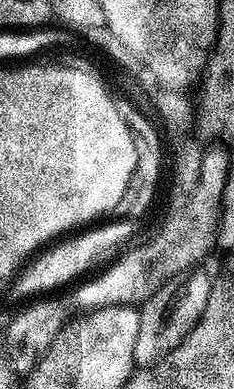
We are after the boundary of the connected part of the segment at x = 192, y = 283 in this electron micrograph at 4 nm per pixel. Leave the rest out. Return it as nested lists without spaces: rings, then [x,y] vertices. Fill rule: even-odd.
[[[193,268],[177,281],[166,283],[140,307],[139,340],[135,344],[135,363],[144,368],[170,354],[191,332],[191,328],[203,316],[213,291],[214,279],[205,270]]]

